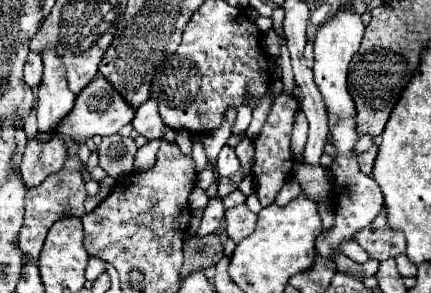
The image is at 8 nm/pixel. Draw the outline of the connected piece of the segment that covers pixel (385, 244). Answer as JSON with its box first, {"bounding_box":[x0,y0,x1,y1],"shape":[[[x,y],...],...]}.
{"bounding_box":[354,211,406,261],"shape":[[[384,211],[376,217],[376,221],[372,223],[372,227],[366,227],[364,231],[360,231],[360,235],[356,235],[354,241],[360,247],[366,249],[366,253],[370,255],[370,259],[376,259],[376,261],[396,258],[399,254],[404,253],[404,249],[406,249],[404,233],[392,231],[386,225]]]}

